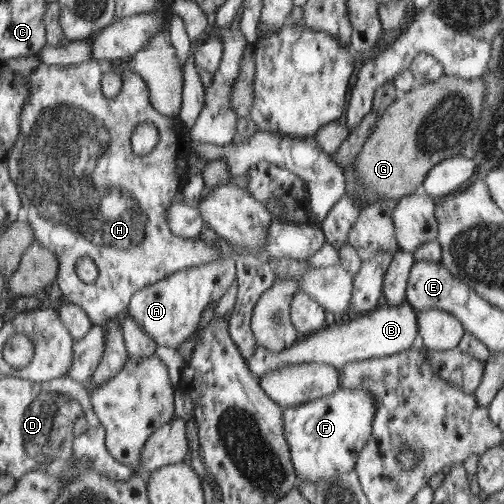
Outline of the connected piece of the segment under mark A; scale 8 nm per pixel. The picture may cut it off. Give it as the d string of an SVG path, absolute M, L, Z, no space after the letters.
M205 224L198 239L219 246L221 255L217 262L177 271L159 283L136 291L126 310L126 314L134 318L134 322L159 346L178 349L183 342L189 341L202 320L204 310L211 302L219 302L232 284L237 284L236 276L239 276L239 268L235 261L240 255L231 252L231 246L236 244L226 242Z

